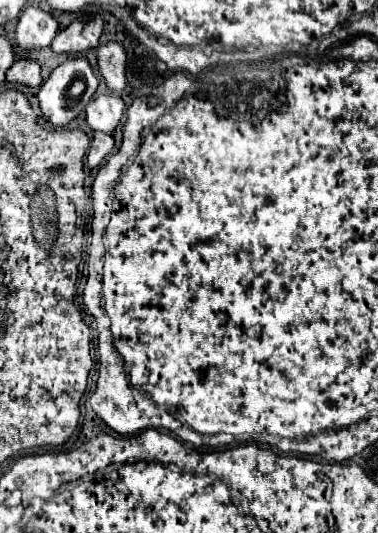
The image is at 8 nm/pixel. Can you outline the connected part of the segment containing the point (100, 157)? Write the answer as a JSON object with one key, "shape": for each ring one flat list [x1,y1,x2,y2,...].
{"shape":[[94,133,94,139,90,143,90,153,88,153,88,167,98,169,102,161,112,153,114,149,114,137,106,133]]}

